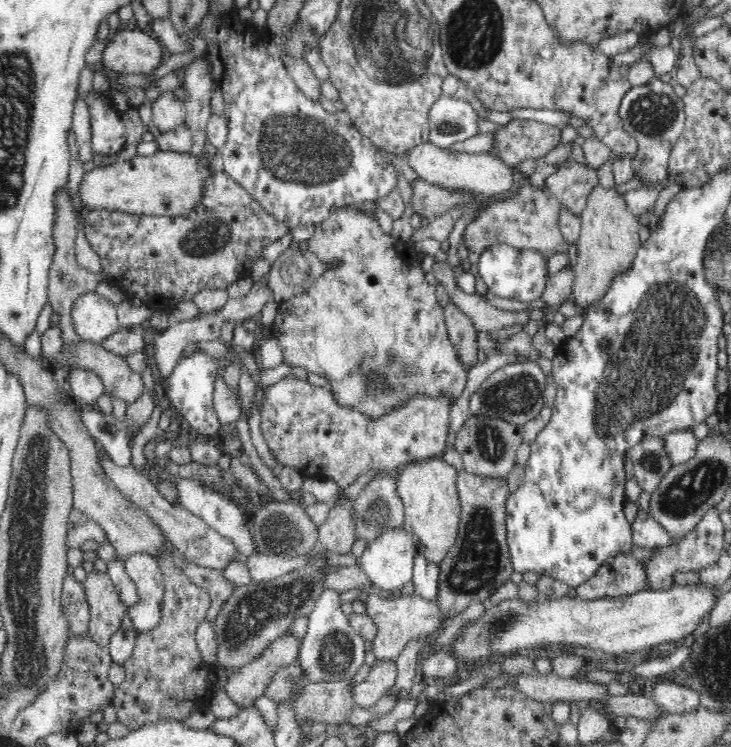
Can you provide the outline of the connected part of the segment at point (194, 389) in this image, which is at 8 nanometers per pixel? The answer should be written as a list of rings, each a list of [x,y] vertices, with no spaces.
[[[198,352],[192,357],[182,357],[176,364],[166,386],[170,408],[191,426],[193,433],[212,436],[218,434],[221,423],[213,408],[213,392],[217,380],[219,362]]]

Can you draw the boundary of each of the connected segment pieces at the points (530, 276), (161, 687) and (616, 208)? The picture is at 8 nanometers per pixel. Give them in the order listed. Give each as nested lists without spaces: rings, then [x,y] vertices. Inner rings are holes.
[[[502,243],[491,244],[483,250],[482,256],[479,256],[478,268],[487,290],[502,298],[528,303],[540,299],[549,278],[547,260],[540,251],[516,251],[514,247]]]
[[[168,551],[157,558],[157,563],[165,582],[162,618],[156,628],[132,634],[135,646],[130,657],[122,664],[125,679],[118,684],[110,704],[117,714],[118,723],[131,730],[160,718],[184,720],[210,696],[210,686],[206,682],[210,668],[206,668],[206,664],[202,662],[195,639],[196,629],[206,620],[210,597],[204,589],[194,585],[186,577]],[[200,692],[202,696],[198,698]]]
[[[592,186],[586,206],[580,212],[581,233],[577,240],[577,263],[574,267],[572,299],[584,311],[610,288],[610,282],[618,272],[626,272],[632,264],[638,249],[643,245],[638,237],[638,217],[628,209],[623,196],[616,189]]]

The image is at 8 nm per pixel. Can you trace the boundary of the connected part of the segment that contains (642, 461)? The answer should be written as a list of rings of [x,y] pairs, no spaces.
[[[658,435],[644,436],[629,450],[629,456],[634,466],[634,478],[642,491],[650,494],[658,489],[664,476],[673,468],[662,437]]]

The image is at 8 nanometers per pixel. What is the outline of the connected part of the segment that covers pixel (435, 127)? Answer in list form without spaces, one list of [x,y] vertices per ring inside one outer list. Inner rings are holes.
[[[442,94],[428,112],[429,142],[442,150],[478,133],[478,113],[468,101]]]

